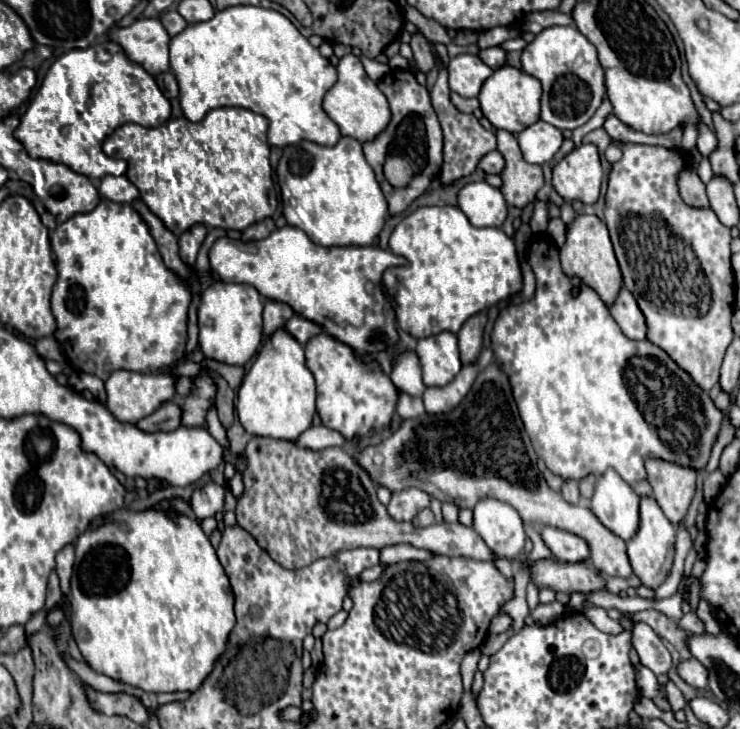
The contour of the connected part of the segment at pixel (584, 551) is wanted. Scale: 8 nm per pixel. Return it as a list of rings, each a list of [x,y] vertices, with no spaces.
[[[543,527],[541,537],[545,545],[551,549],[551,553],[555,555],[555,559],[559,561],[579,563],[579,561],[589,561],[591,557],[587,541],[569,531],[561,531],[555,527]]]

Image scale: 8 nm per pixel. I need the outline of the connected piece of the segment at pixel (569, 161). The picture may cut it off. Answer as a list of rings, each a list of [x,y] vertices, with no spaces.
[[[581,143],[573,151],[569,151],[561,161],[553,167],[553,187],[565,201],[583,201],[583,203],[595,203],[599,197],[599,187],[603,179],[603,169],[599,163],[599,153],[593,143]]]

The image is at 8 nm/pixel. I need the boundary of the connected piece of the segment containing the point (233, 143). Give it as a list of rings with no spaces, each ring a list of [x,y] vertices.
[[[219,107],[209,111],[197,123],[185,117],[169,119],[159,127],[141,127],[137,123],[125,123],[103,141],[103,153],[127,161],[127,179],[139,189],[145,205],[177,237],[195,223],[243,231],[249,225],[275,215],[277,211],[277,193],[271,181],[269,165],[267,119],[249,109]]]

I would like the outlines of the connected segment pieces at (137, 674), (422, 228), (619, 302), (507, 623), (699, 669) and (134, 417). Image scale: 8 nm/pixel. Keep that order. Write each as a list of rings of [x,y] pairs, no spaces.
[[[117,509],[107,525],[99,521],[95,529],[87,529],[77,539],[69,605],[73,639],[83,659],[97,673],[147,693],[193,693],[225,651],[227,635],[235,625],[229,579],[199,521],[153,509]]]
[[[451,205],[443,207],[419,207],[407,215],[391,233],[389,249],[409,261],[407,267],[391,267],[383,273],[385,289],[391,293],[391,305],[395,309],[395,321],[401,331],[421,339],[437,335],[441,331],[457,333],[463,323],[495,303],[521,291],[523,279],[517,261],[515,243],[497,227],[473,227],[469,219]]]
[[[625,287],[619,291],[619,297],[615,297],[615,301],[611,303],[609,313],[629,339],[645,339],[647,333],[645,317],[637,307],[635,297]]]
[[[497,615],[493,621],[491,621],[491,629],[489,633],[505,633],[509,627],[511,627],[513,619],[509,615]]]
[[[689,659],[689,661],[683,661],[679,667],[679,675],[693,687],[697,689],[703,689],[707,687],[707,669],[703,669],[703,665],[699,665],[699,661],[695,659]]]
[[[115,371],[105,381],[105,391],[107,391],[105,405],[113,413],[113,417],[123,423],[137,423],[175,395],[175,377],[169,373],[143,375],[135,371]]]

